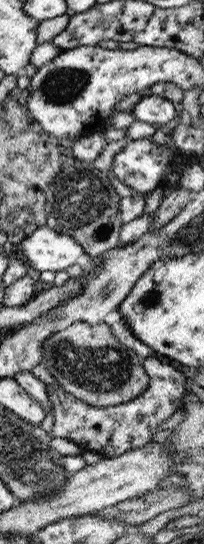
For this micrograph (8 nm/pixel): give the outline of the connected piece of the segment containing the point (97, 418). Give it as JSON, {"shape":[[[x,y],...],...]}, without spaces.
{"shape":[[[146,357],[141,364],[148,376],[146,389],[133,400],[102,408],[92,407],[83,400],[72,397],[53,381],[47,371],[46,362],[36,364],[30,373],[44,384],[52,385],[56,389],[49,395],[49,403],[53,408],[53,426],[50,429],[49,437],[67,439],[82,450],[99,453],[104,458],[116,457],[129,449],[142,447],[151,441],[151,437],[160,427],[160,423],[180,409],[188,379],[170,364],[160,362],[156,358]]]}

